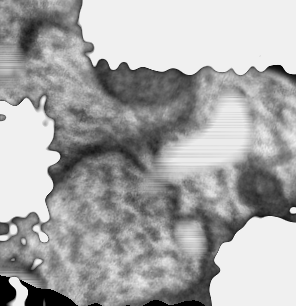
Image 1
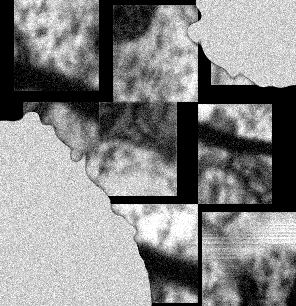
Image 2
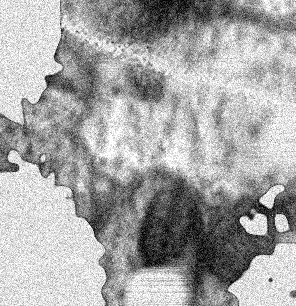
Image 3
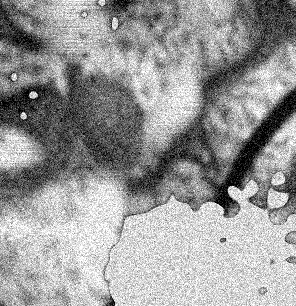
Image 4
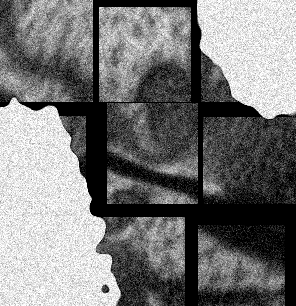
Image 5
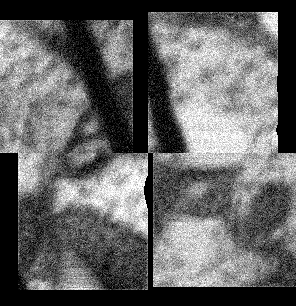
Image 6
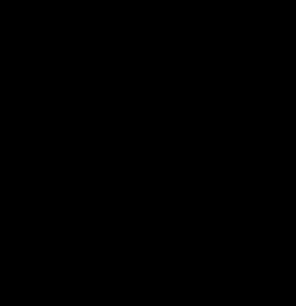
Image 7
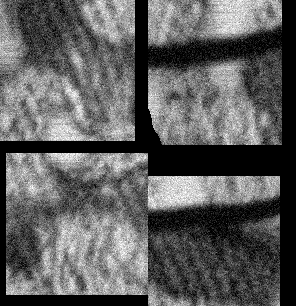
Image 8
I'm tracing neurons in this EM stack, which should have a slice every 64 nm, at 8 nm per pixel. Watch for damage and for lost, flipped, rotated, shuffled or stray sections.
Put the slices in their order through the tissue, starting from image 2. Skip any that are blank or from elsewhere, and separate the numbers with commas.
2, 8, 6, 3, 5, 1, 4

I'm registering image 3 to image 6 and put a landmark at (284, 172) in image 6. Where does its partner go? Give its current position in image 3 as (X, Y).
(151, 115)

